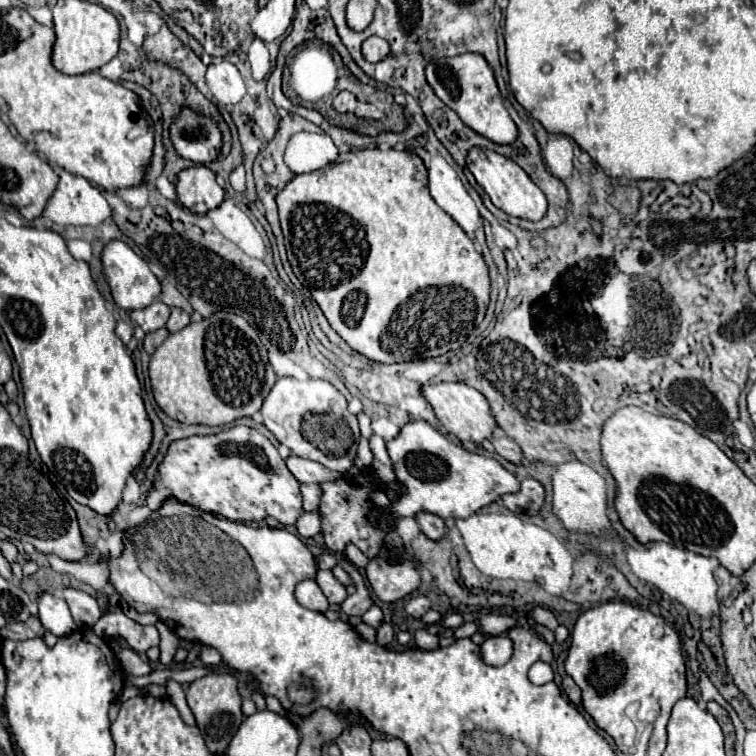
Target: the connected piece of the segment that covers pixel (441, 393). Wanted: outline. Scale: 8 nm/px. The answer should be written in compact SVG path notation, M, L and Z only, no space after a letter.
M439 382L433 386L423 386L421 392L423 392L425 400L431 404L431 408L435 410L437 420L447 428L449 434L457 436L461 442L471 440L479 446L483 440L491 438L491 432L497 424L495 424L495 418L491 414L491 408L489 408L485 396L481 392L477 392L475 388L471 388L463 382Z

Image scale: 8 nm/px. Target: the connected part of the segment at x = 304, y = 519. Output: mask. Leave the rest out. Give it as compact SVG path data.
M319 510L313 512L305 512L299 520L297 520L297 530L301 536L317 536L321 532L321 516Z

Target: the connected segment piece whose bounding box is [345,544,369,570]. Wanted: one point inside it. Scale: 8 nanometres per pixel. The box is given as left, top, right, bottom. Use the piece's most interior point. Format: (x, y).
(353, 553)

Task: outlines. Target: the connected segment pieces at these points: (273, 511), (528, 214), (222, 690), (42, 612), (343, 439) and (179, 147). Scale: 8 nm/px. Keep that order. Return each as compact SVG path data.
M247 426L173 442L159 466L159 474L161 478L155 482L155 490L147 496L151 510L159 510L165 500L175 498L233 522L263 522L267 516L273 516L281 524L289 524L291 520L283 520L283 494L287 494L287 516L289 512L297 512L297 504L301 502L299 482L289 472L271 440Z
M471 148L469 156L467 156L467 166L473 172L475 180L479 182L479 186L483 186L483 190L489 194L491 202L501 208L505 214L509 216L517 216L517 218L527 218L527 220L541 220L547 214L547 198L545 194L533 184L533 180L525 174L525 170L515 164L511 158L505 158L497 152L485 150L485 148Z
M207 674L189 686L187 702L197 718L197 726L203 732L207 748L213 754L225 752L227 744L231 742L231 736L245 720L245 714L241 712L241 696L237 692L237 678L233 674Z
M43 592L37 602L39 602L39 620L51 634L59 638L59 636L69 636L71 632L75 632L77 624L73 622L67 602L63 598Z
M279 378L269 392L261 414L263 424L277 436L281 444L291 448L295 456L321 462L323 466L337 472L347 472L353 466L353 458L357 456L357 442L345 420L347 400L329 382L315 378Z
M183 108L171 126L171 140L179 156L195 162L209 164L221 150L221 132L211 116L195 114Z

